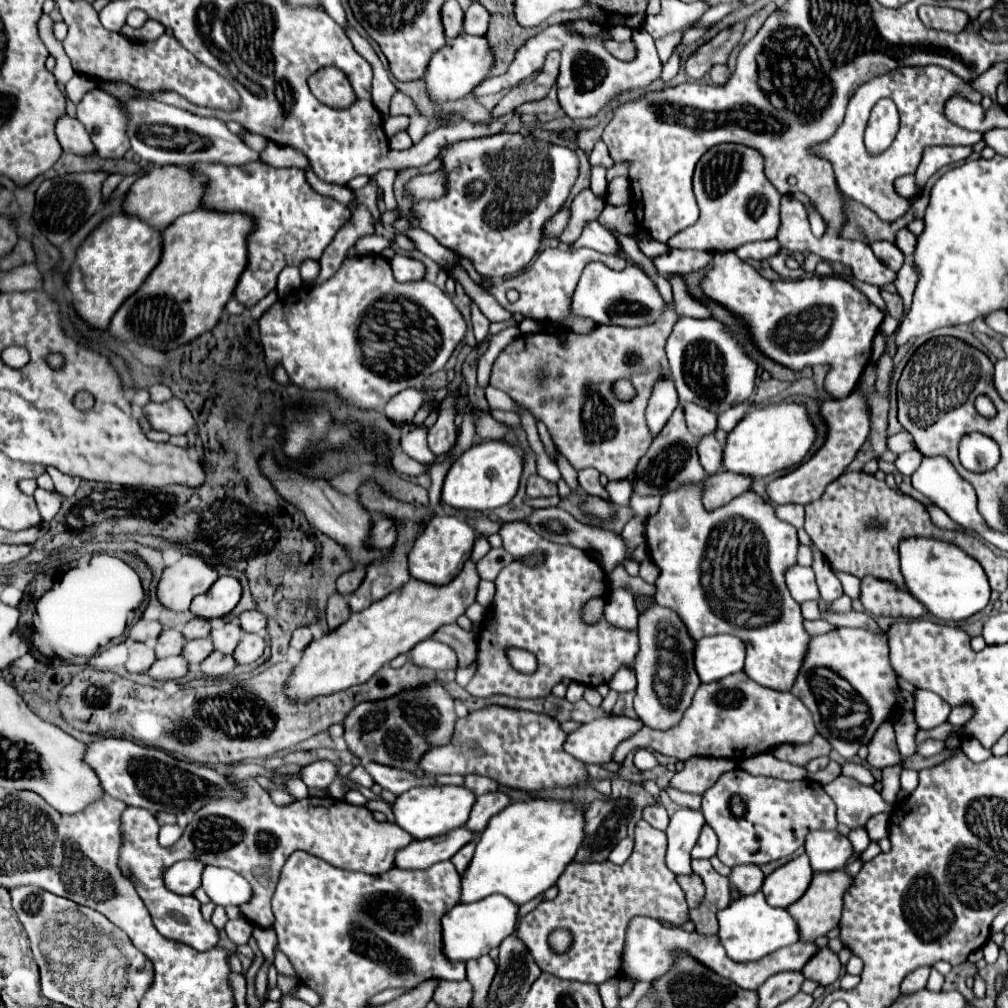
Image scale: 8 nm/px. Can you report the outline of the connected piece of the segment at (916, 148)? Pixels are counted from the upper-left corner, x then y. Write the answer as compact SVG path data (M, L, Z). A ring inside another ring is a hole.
M926 65L926 67L898 67L886 75L880 75L868 83L864 83L848 103L848 111L844 123L838 131L824 143L818 145L818 153L832 163L834 177L838 189L850 197L860 201L862 205L870 207L882 221L894 223L900 219L908 209L910 201L900 197L894 189L894 181L902 175L916 173L918 159L922 151L932 145L974 145L982 139L982 135L966 131L954 123L950 123L944 115L944 105L950 97L960 95L971 102L980 103L982 95L973 90L964 80L956 77L952 71ZM882 97L890 97L900 116L900 128L894 143L882 151L880 155L870 155L864 147L864 127L870 117L870 109Z

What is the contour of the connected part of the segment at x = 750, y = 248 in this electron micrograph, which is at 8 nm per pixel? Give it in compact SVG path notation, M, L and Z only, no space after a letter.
M768 239L768 241L756 241L756 243L746 243L742 247L738 247L734 253L746 261L750 259L770 259L772 255L776 255L780 249L780 243L776 239Z

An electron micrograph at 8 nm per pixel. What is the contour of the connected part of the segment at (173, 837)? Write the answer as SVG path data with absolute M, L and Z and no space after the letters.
M174 823L174 825L168 825L168 827L160 827L160 843L162 845L174 845L182 835L182 829Z

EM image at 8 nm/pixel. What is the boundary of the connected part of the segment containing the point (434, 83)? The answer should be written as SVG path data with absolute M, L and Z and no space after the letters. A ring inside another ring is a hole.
M462 33L452 43L444 45L440 51L436 51L432 55L428 71L424 75L432 99L436 99L436 101L460 99L460 97L472 93L474 87L480 85L490 75L490 69L494 67L494 61L496 59L494 59L494 53L492 53L486 37Z

